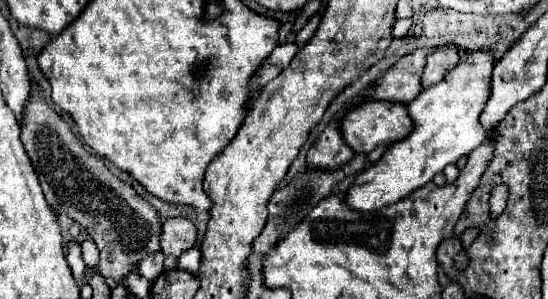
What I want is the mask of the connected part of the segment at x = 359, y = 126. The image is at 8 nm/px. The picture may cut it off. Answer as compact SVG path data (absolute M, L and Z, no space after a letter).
M366 101L354 109L350 109L342 119L342 135L344 141L354 149L354 153L370 153L374 147L382 143L398 143L412 133L414 123L408 115L406 105L390 103L390 101Z

